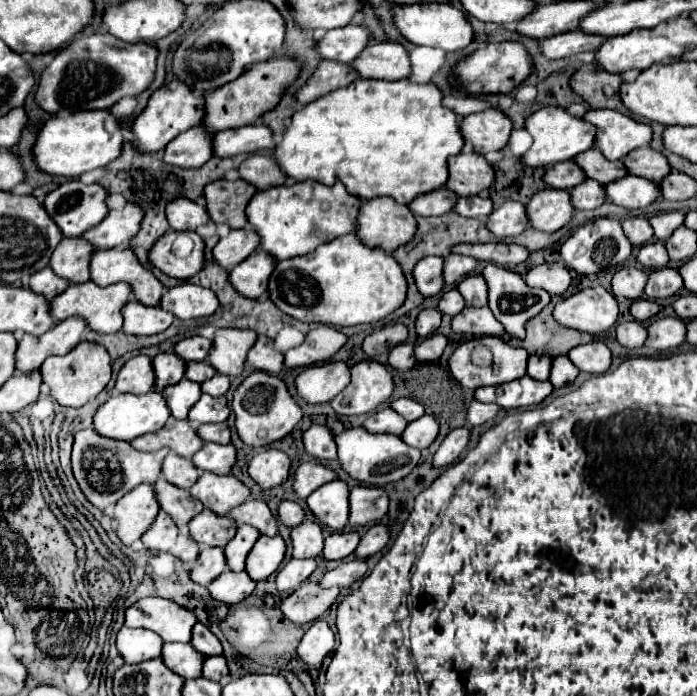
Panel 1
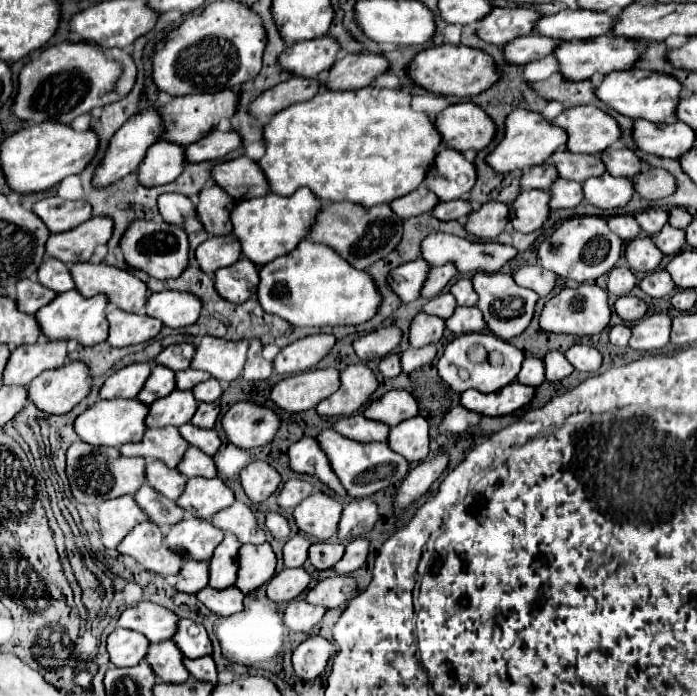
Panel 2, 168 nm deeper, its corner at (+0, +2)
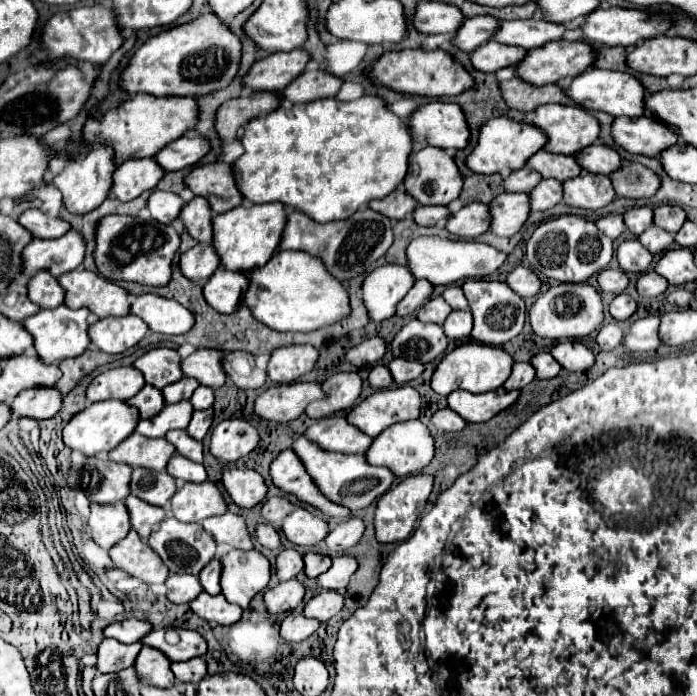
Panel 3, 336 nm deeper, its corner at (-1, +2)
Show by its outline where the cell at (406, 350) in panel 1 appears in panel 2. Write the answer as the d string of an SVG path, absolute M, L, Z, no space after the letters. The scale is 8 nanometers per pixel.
M388 355L380 361L380 373L384 375L384 379L394 379L402 373L402 367L400 367L400 357L398 355Z

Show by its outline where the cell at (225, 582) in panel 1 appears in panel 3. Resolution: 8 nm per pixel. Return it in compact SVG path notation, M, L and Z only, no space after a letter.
M205 591L195 601L191 601L189 607L205 621L213 621L219 625L233 625L241 619L243 613L239 605L229 603L223 595L209 595Z

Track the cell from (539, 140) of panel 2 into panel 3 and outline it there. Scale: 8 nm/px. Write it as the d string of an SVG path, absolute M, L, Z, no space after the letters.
M497 117L487 121L481 127L479 133L479 143L473 149L473 153L467 157L467 165L475 171L475 173L483 173L483 175L491 175L491 173L509 173L515 169L521 169L527 165L529 157L537 151L541 151L547 143L547 135L537 129L531 123L521 123L521 121L513 121L509 117Z

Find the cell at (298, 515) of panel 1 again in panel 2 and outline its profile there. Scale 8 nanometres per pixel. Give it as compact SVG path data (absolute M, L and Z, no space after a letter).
M268 513L268 515L266 515L266 529L268 529L270 535L274 535L276 539L286 539L286 537L290 537L290 525L288 525L286 517L280 515L280 513Z

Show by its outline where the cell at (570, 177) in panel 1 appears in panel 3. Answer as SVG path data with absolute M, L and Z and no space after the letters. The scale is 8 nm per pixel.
M523 167L523 169L519 169L519 171L513 171L513 173L505 179L505 191L507 191L507 193L519 193L519 191L531 193L531 189L535 189L541 181L543 181L541 173L537 173L535 169Z

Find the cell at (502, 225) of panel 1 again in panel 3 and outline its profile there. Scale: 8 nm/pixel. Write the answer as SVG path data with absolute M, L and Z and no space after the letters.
M471 203L465 205L461 211L453 213L447 221L449 233L461 237L461 239L477 239L479 235L473 233L487 233L491 227L491 213L489 207L483 203Z

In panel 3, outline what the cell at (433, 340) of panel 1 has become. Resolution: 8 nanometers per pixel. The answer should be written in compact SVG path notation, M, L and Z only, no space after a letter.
M399 357L393 359L387 367L391 369L391 375L393 375L395 383L399 383L399 385L419 377L425 369L425 365L421 361L407 361L407 359L399 359Z

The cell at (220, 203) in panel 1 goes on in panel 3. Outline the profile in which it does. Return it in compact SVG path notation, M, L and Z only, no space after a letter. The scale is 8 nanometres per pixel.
M193 197L183 209L179 219L185 223L185 229L193 239L203 245L213 243L213 225L211 225L211 205L203 197Z

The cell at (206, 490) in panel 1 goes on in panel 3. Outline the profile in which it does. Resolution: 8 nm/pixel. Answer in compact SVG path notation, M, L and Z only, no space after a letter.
M213 481L185 483L171 497L171 511L183 523L197 523L227 513L227 503Z

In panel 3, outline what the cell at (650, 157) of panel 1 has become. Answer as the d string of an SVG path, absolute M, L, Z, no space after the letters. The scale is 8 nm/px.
M595 143L587 149L581 149L579 153L575 153L579 165L583 165L583 171L589 173L601 173L601 175L611 175L613 171L621 169L621 155L607 145Z

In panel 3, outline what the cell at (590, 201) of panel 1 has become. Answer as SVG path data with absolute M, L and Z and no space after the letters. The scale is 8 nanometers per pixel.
M543 179L531 193L531 211L547 211L561 203L563 199L563 183L555 179Z

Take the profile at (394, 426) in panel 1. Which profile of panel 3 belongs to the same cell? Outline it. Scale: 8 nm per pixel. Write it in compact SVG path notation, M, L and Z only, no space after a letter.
M345 415L319 419L305 435L317 445L323 445L323 449L339 453L365 453L373 443L373 437L351 425Z

